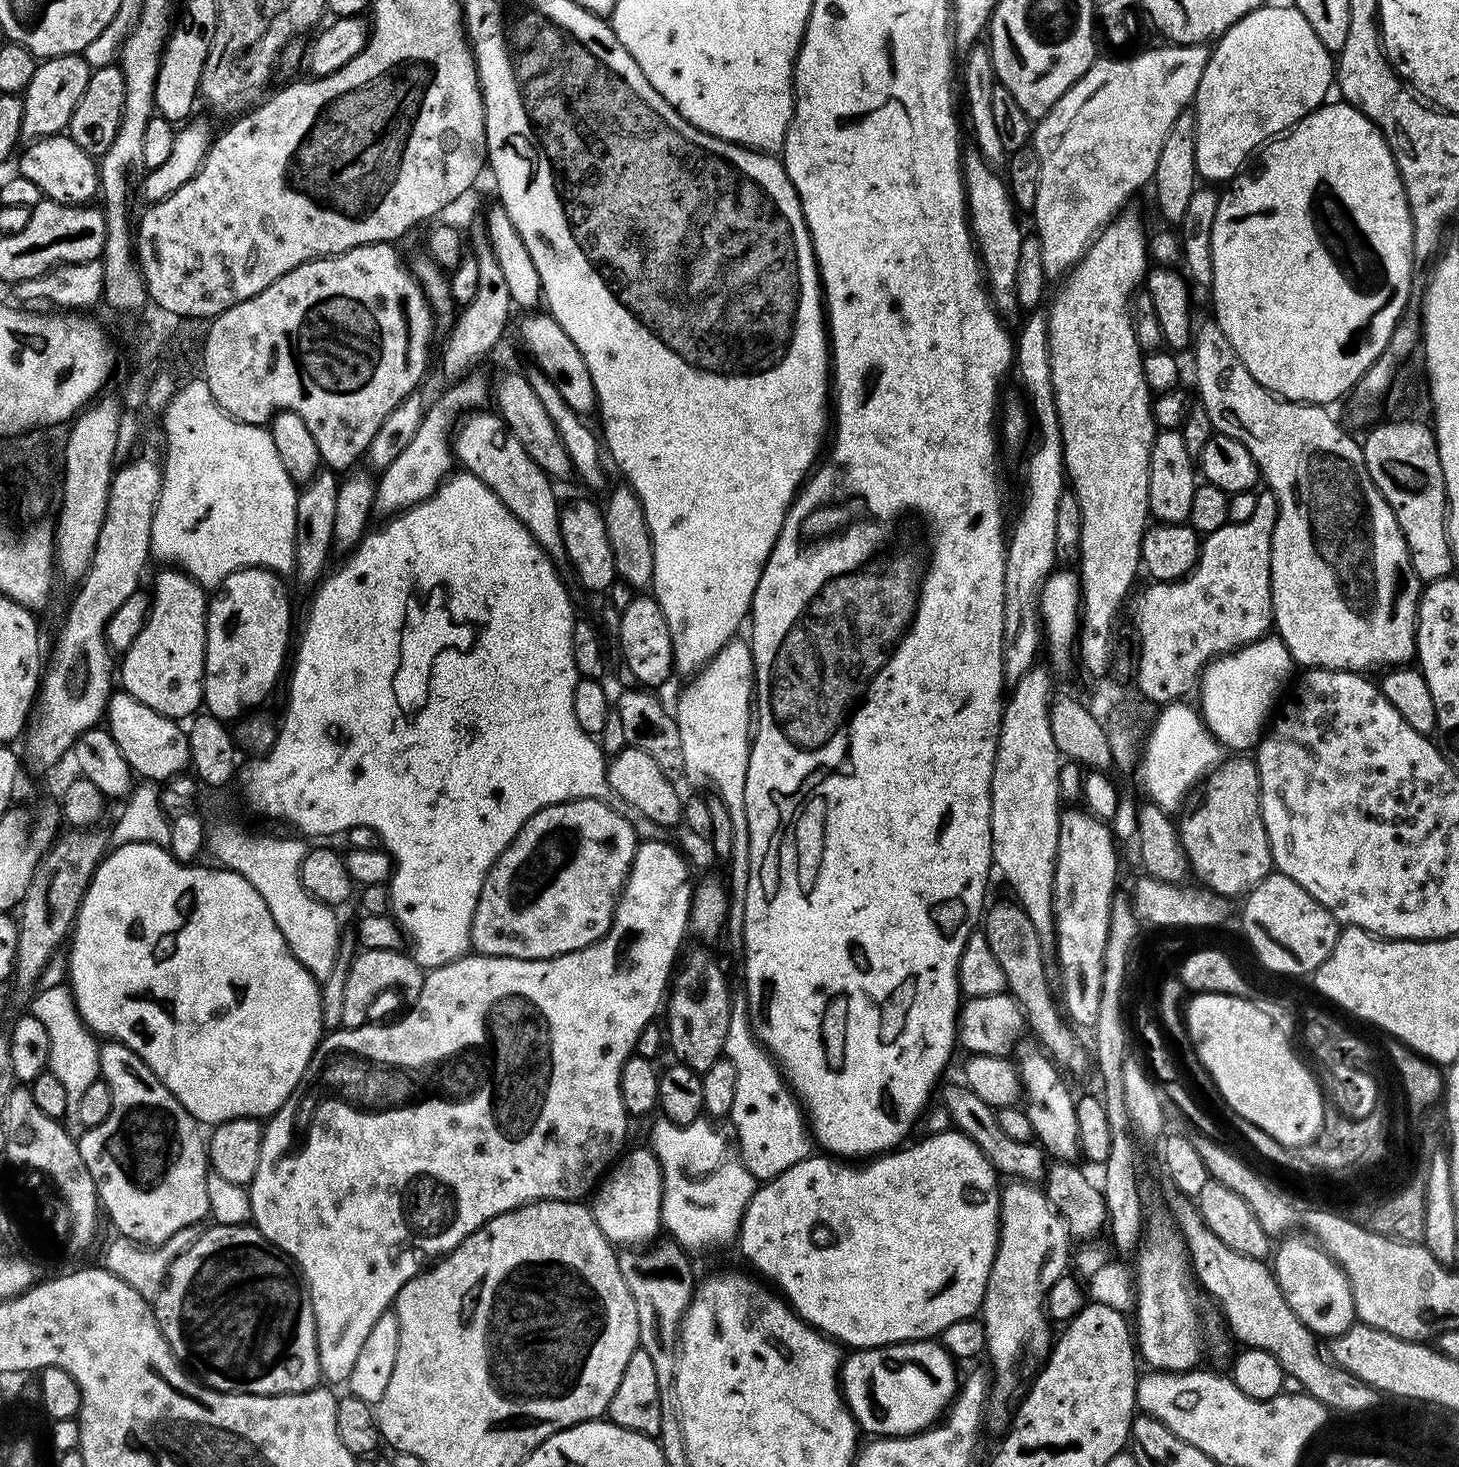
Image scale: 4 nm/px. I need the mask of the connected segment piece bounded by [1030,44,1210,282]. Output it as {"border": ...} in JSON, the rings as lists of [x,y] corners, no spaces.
{"border":[[[1168,44],[1163,47],[1152,48],[1149,52],[1142,53],[1141,56],[1132,54],[1127,58],[1097,59],[1096,63],[1090,66],[1090,70],[1086,70],[1086,74],[1082,74],[1082,78],[1078,78],[1078,82],[1074,82],[1074,86],[1070,86],[1070,90],[1066,90],[1066,94],[1062,94],[1062,98],[1058,98],[1058,102],[1054,102],[1051,110],[1035,125],[1034,131],[1031,133],[1030,144],[1031,147],[1036,149],[1036,153],[1038,154],[1040,177],[1038,178],[1038,194],[1036,195],[1036,201],[1032,207],[1031,215],[1033,217],[1036,216],[1037,230],[1035,229],[1035,231],[1038,233],[1038,239],[1040,241],[1042,270],[1044,271],[1045,281],[1063,281],[1064,277],[1071,272],[1073,266],[1084,257],[1084,252],[1087,250],[1088,245],[1099,236],[1100,229],[1112,223],[1119,213],[1116,211],[1144,183],[1147,185],[1151,181],[1154,170],[1158,166],[1158,154],[1162,154],[1162,142],[1166,142],[1166,134],[1170,134],[1170,130],[1174,126],[1174,122],[1178,118],[1180,111],[1187,109],[1195,101],[1198,82],[1206,70],[1206,62],[1210,55],[1209,49],[1202,44]]]}

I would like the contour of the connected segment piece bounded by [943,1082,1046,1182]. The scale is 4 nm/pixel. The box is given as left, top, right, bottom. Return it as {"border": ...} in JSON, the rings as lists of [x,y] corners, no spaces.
{"border":[[[963,1083],[946,1084],[943,1085],[943,1088],[945,1087],[944,1108],[948,1111],[949,1118],[956,1123],[953,1125],[963,1132],[966,1138],[974,1142],[974,1146],[978,1146],[978,1150],[982,1150],[982,1154],[991,1162],[993,1168],[1001,1173],[1008,1172],[1010,1176],[1025,1182],[1043,1181],[1046,1171],[1046,1154],[1039,1143],[1032,1140],[1018,1142],[1008,1137],[1002,1131],[1002,1126],[998,1126],[996,1113],[991,1105],[984,1102],[978,1094],[972,1092]]]}

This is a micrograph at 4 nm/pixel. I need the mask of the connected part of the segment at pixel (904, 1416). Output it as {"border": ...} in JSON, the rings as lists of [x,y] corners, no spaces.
{"border":[[[935,1339],[907,1340],[905,1344],[883,1344],[877,1348],[862,1348],[859,1350],[849,1351],[847,1355],[843,1357],[838,1379],[845,1405],[848,1411],[852,1413],[852,1417],[856,1419],[857,1425],[859,1425],[863,1431],[865,1428],[866,1431],[872,1432],[868,1434],[873,1434],[879,1437],[910,1436],[913,1432],[922,1432],[924,1429],[932,1427],[932,1425],[937,1423],[937,1421],[943,1417],[944,1413],[948,1411],[948,1406],[953,1400],[955,1400],[956,1393],[958,1391],[958,1376],[956,1380],[956,1367],[958,1367],[957,1361]]]}

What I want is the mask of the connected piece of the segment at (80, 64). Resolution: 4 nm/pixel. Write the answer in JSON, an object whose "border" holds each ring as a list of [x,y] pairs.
{"border":[[[83,55],[49,56],[41,59],[34,70],[34,78],[30,78],[30,86],[22,94],[24,113],[22,114],[21,133],[28,138],[41,138],[63,133],[74,114],[74,106],[78,106],[78,98],[86,90],[86,82],[92,77],[93,69],[88,67]]]}

